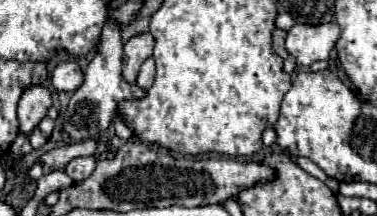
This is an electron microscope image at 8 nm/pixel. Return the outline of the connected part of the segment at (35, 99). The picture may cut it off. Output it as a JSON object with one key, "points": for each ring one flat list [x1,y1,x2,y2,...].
{"points":[[31,86,23,92,17,108,19,116,19,130,21,134,29,136,37,124,47,116,47,110,51,108,51,94,45,86]]}

